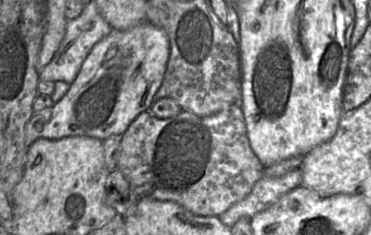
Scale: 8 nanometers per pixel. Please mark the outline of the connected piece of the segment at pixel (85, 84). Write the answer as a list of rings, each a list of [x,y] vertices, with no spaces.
[[[148,21],[126,30],[112,29],[109,35],[93,46],[67,93],[52,107],[33,113],[25,127],[25,144],[29,147],[40,138],[56,140],[68,136],[88,136],[105,140],[112,135],[122,135],[131,122],[154,102],[163,82],[169,54],[167,34]]]

